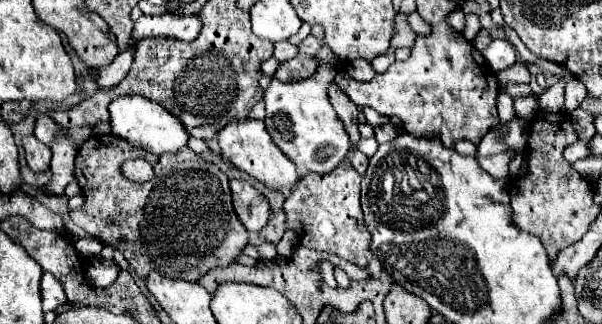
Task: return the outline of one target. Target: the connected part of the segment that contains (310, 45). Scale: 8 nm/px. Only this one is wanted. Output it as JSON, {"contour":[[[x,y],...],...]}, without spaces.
{"contour":[[[309,36],[309,38],[307,38],[307,40],[303,40],[297,48],[299,48],[299,52],[303,52],[303,54],[315,56],[315,52],[321,48],[321,40],[317,40],[315,36]]]}

